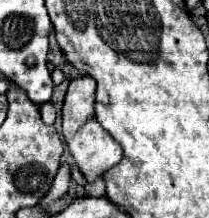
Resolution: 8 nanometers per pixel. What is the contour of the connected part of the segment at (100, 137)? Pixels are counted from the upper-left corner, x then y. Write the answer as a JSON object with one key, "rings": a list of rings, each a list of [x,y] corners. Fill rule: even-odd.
{"rings":[[[75,77],[69,83],[65,101],[63,101],[63,137],[69,145],[69,151],[83,173],[87,183],[93,183],[97,177],[101,177],[107,169],[117,165],[121,161],[121,147],[113,141],[113,137],[95,121],[93,115],[93,103],[95,103],[95,81],[91,77]]]}

